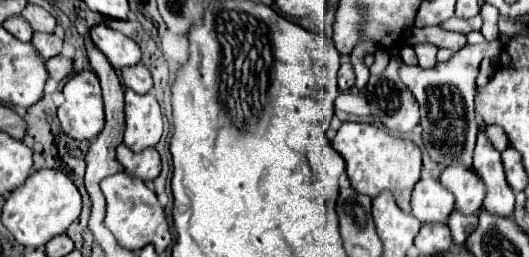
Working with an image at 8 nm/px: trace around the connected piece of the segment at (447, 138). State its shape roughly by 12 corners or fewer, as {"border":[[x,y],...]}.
{"border":[[500,41],[432,69],[400,65],[430,159],[472,167],[474,87]]}

